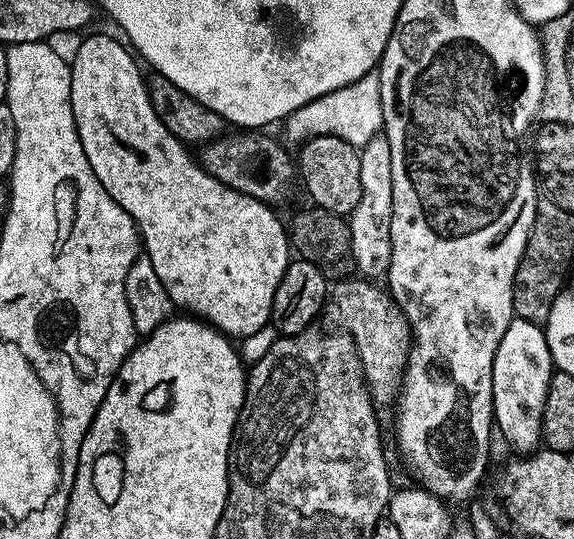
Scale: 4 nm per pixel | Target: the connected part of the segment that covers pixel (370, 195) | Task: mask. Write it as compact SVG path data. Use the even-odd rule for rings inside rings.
M378 133L371 138L363 148L360 148L359 160L361 161L361 199L348 218L352 261L354 270L360 276L375 281L386 276L391 264L393 181L392 157L387 137Z

